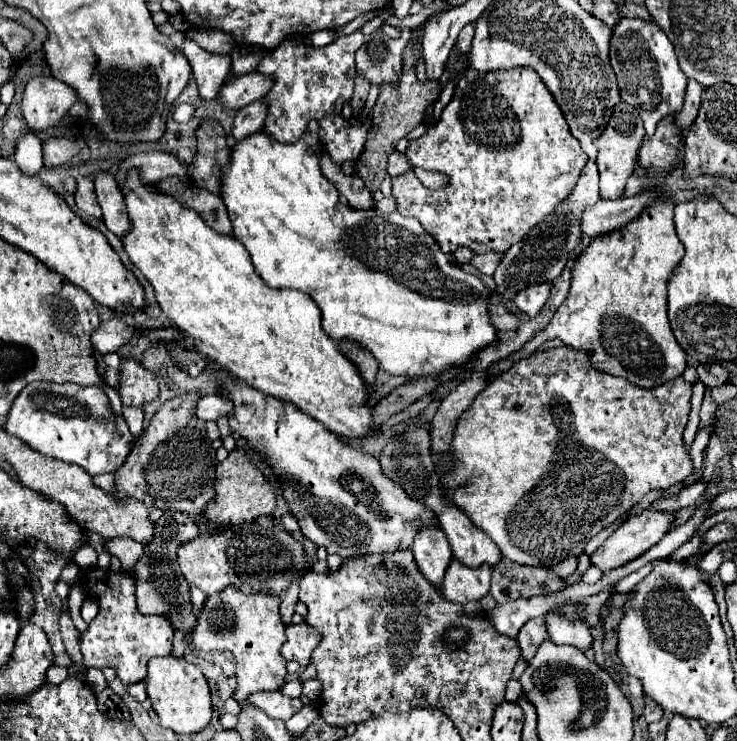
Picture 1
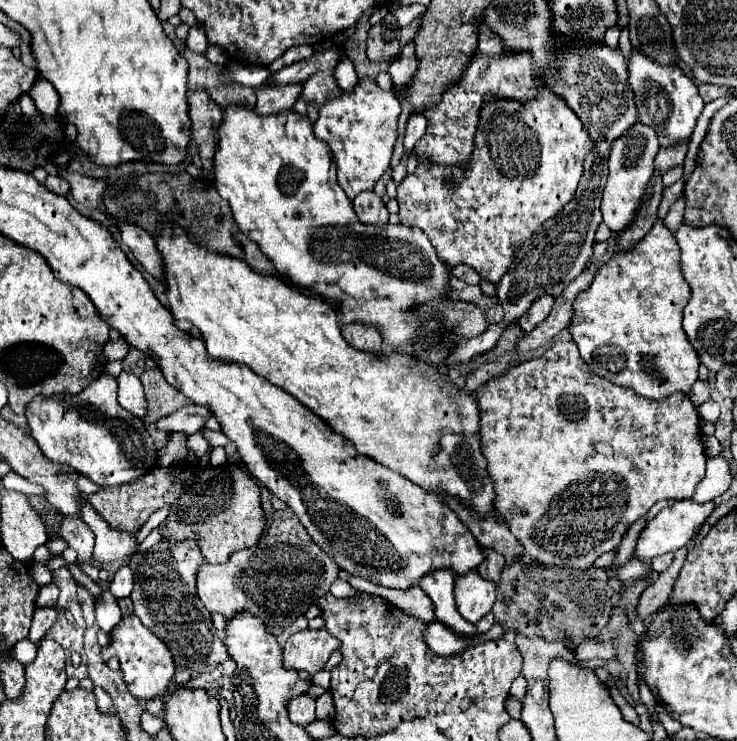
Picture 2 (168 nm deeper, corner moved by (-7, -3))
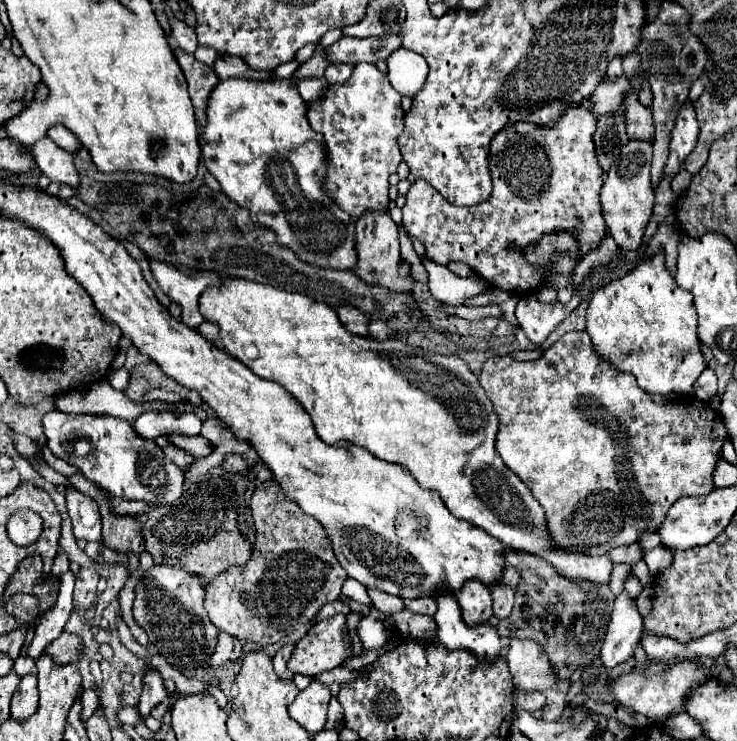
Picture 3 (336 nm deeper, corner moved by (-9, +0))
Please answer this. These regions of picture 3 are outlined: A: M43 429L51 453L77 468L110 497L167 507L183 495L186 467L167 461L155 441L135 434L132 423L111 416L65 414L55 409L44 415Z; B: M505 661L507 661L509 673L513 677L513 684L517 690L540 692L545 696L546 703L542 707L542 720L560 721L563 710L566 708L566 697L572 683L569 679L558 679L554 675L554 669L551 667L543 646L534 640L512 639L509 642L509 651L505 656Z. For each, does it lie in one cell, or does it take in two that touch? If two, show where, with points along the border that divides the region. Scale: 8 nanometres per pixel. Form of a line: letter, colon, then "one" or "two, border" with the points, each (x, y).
A: one
B: one

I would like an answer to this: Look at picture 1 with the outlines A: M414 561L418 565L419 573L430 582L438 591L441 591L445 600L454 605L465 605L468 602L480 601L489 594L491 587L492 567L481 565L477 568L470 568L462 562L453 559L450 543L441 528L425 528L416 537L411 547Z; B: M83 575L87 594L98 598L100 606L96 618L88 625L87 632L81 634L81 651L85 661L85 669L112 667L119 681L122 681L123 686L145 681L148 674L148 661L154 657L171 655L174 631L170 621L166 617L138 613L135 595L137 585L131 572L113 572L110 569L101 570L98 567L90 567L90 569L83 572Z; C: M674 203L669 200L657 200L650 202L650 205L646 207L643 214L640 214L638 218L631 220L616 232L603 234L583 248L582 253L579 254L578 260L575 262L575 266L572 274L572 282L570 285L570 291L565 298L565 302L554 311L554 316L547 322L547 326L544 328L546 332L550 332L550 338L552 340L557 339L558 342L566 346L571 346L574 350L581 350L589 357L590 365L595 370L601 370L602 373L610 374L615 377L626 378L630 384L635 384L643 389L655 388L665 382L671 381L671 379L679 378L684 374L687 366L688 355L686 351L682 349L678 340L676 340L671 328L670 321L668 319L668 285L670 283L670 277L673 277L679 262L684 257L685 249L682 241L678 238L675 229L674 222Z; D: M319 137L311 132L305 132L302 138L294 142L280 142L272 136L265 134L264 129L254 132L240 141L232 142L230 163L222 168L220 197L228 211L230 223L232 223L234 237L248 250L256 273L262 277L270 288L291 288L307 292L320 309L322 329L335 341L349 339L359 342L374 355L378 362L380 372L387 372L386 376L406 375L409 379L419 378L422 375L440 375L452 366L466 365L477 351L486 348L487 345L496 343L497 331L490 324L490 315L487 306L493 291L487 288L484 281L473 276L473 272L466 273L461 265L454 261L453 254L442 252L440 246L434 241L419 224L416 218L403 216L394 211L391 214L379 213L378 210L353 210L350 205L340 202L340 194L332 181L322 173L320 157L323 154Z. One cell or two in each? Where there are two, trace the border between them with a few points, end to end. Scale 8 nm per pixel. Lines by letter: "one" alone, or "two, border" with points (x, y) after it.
A: two, border (453, 559), (445, 569), (441, 590)
B: one
C: one
D: one

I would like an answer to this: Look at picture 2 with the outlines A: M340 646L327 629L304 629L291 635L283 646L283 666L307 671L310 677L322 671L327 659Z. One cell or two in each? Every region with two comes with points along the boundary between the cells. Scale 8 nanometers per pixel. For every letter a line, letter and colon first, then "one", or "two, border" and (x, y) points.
A: one

